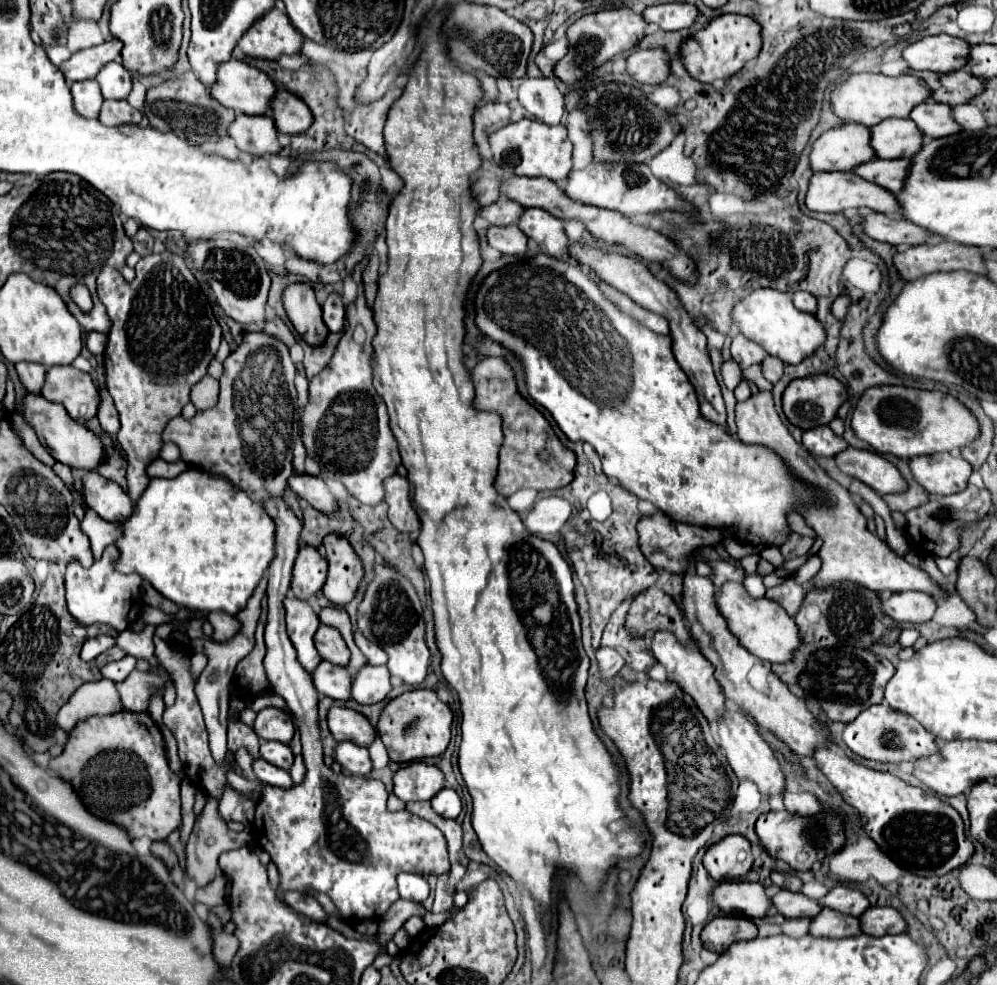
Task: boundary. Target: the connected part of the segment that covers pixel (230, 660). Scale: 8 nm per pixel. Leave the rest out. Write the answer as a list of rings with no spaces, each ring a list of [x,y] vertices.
[[[266,576],[260,580],[260,586],[256,586],[256,594],[252,594],[252,598],[248,600],[248,606],[236,616],[236,620],[240,622],[240,630],[238,634],[234,634],[228,642],[214,642],[208,638],[200,638],[194,640],[194,648],[196,652],[202,652],[208,656],[208,666],[204,668],[200,680],[196,682],[196,696],[204,714],[204,722],[206,722],[206,730],[208,730],[208,738],[210,738],[210,750],[212,756],[216,756],[216,760],[224,760],[226,754],[226,726],[228,726],[228,686],[232,682],[234,676],[234,668],[236,664],[248,656],[252,652],[254,646],[254,630],[258,624],[258,616],[260,616],[260,602],[266,594]]]

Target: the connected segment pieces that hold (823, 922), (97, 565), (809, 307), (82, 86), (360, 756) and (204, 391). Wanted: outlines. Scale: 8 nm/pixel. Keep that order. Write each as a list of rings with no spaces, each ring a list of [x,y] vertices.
[[[822,908],[816,918],[810,922],[810,934],[816,938],[846,938],[846,936],[858,936],[860,920],[854,916],[840,914],[830,908]]]
[[[114,544],[106,546],[104,554],[100,560],[96,560],[90,568],[84,568],[80,564],[68,564],[66,566],[66,602],[70,614],[82,622],[84,626],[88,624],[110,624],[118,632],[126,630],[128,626],[136,622],[142,614],[142,594],[140,594],[140,584],[142,578],[138,574],[120,574],[114,570],[114,558],[118,554],[118,548]]]
[[[796,292],[794,294],[794,306],[802,312],[808,312],[808,314],[816,314],[818,310],[818,300],[816,296],[808,294],[808,292]]]
[[[96,80],[74,82],[72,96],[74,96],[74,108],[78,114],[86,118],[98,118],[104,98],[100,94],[100,84]]]
[[[338,742],[336,760],[346,772],[350,772],[354,776],[366,776],[372,770],[372,760],[368,756],[368,748],[356,746],[352,742]]]
[[[204,376],[196,386],[192,386],[192,404],[198,410],[208,410],[218,402],[218,380]]]

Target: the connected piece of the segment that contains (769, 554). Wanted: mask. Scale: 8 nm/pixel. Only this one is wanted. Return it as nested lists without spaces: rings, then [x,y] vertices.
[[[766,546],[766,548],[762,548],[760,556],[762,556],[762,558],[766,558],[768,562],[772,562],[774,566],[784,564],[784,558],[782,558],[782,554],[780,554],[780,550],[778,550],[776,546]]]

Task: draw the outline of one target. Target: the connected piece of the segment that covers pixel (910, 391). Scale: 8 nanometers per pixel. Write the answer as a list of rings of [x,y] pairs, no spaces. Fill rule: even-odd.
[[[874,386],[864,392],[852,414],[852,430],[880,454],[914,458],[964,448],[980,436],[978,420],[960,400],[938,390]]]

